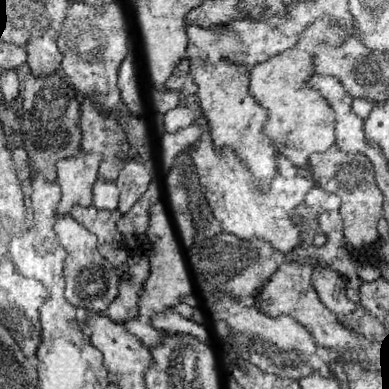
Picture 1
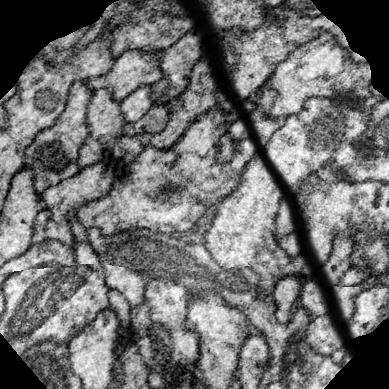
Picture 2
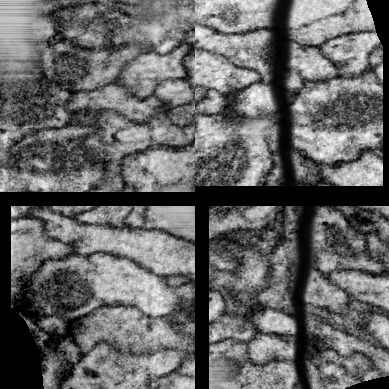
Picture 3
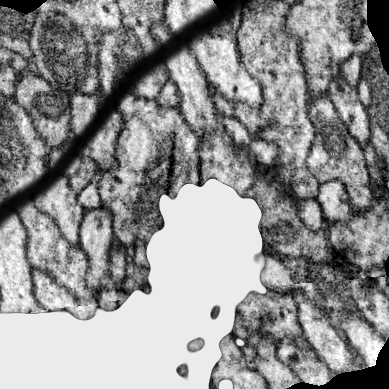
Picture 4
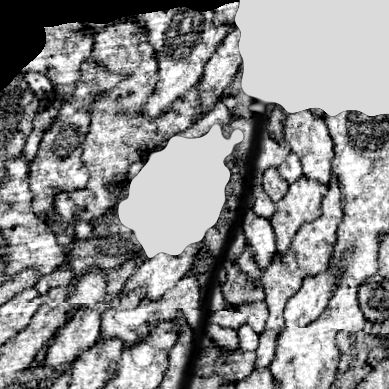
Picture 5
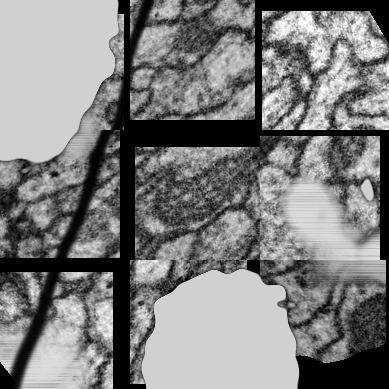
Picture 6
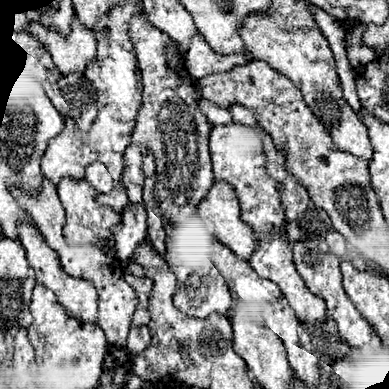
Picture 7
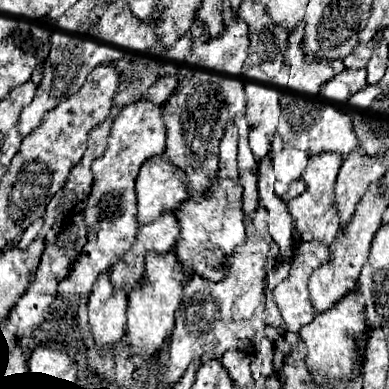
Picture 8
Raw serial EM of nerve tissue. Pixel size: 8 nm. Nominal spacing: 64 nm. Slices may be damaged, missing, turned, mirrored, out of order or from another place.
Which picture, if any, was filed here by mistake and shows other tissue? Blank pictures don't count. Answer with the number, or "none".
none

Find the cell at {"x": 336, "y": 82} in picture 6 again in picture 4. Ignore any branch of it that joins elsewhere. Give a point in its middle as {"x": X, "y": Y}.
{"x": 198, "y": 109}

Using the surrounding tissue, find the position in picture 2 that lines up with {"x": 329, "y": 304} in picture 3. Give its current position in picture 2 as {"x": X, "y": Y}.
{"x": 222, "y": 359}

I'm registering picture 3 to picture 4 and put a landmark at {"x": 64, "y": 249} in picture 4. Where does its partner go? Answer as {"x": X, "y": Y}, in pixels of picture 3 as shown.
{"x": 257, "y": 66}

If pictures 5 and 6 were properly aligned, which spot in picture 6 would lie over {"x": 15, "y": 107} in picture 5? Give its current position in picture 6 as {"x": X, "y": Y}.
{"x": 369, "y": 306}

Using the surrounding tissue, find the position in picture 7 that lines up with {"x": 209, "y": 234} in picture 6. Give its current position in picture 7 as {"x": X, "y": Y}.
{"x": 221, "y": 177}

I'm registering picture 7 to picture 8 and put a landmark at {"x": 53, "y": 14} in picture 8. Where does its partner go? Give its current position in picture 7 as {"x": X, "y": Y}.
{"x": 329, "y": 7}

